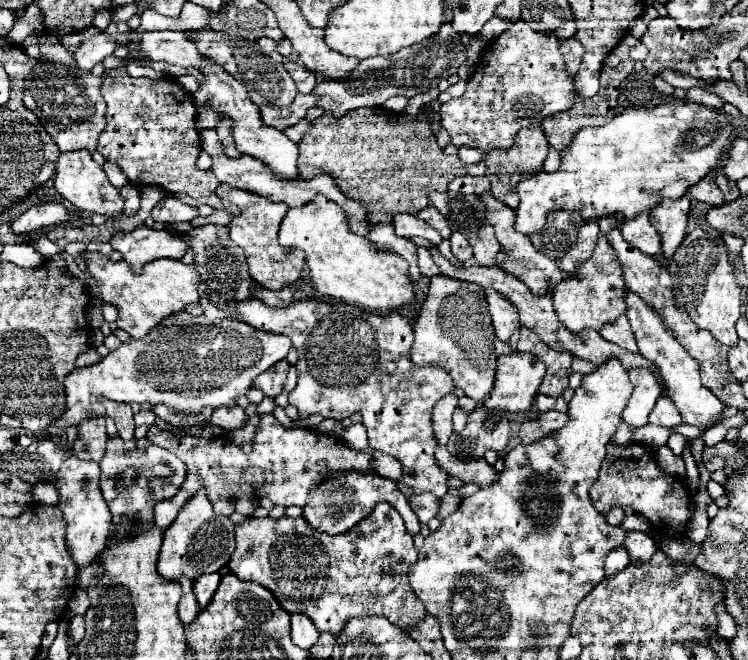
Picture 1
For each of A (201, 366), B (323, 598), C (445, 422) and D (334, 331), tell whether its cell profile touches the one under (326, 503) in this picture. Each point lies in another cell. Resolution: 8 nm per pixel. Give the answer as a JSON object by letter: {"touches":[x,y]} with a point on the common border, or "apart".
{"A":"apart","B":{"touches":[361,520]},"C":"apart","D":{"touches":[400,490]}}

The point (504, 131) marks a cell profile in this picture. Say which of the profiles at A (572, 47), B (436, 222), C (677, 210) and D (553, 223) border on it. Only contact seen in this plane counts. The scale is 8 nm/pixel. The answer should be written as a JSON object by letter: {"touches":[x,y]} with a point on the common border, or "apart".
{"A":{"touches":[564,61]},"B":"apart","C":"apart","D":"apart"}

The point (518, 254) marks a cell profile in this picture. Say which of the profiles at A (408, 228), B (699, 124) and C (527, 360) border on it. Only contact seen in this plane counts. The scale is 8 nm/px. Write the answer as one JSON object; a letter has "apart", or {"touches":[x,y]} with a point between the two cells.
{"A":"apart","B":{"touches":[515,228]},"C":"apart"}

